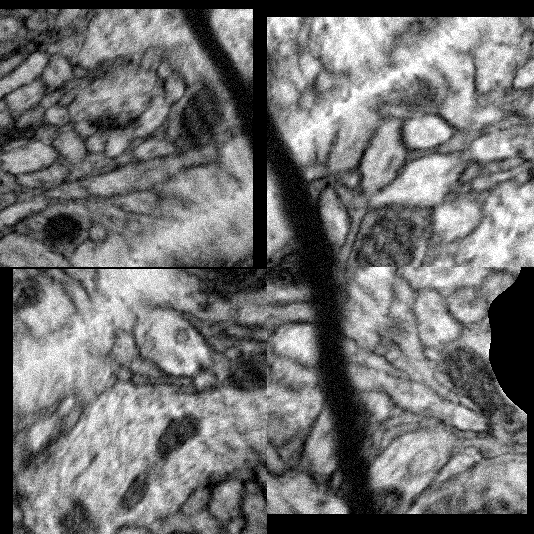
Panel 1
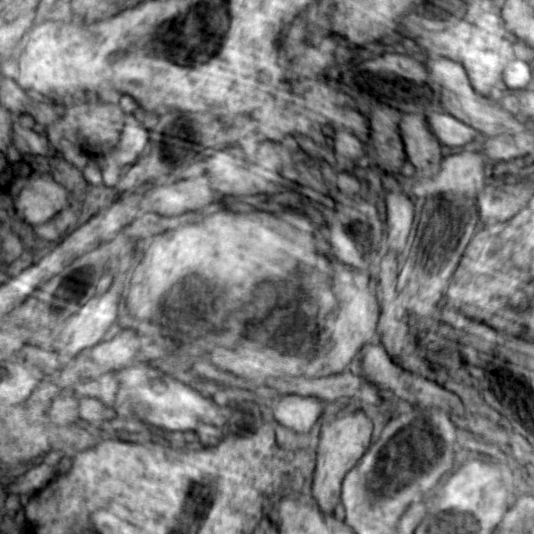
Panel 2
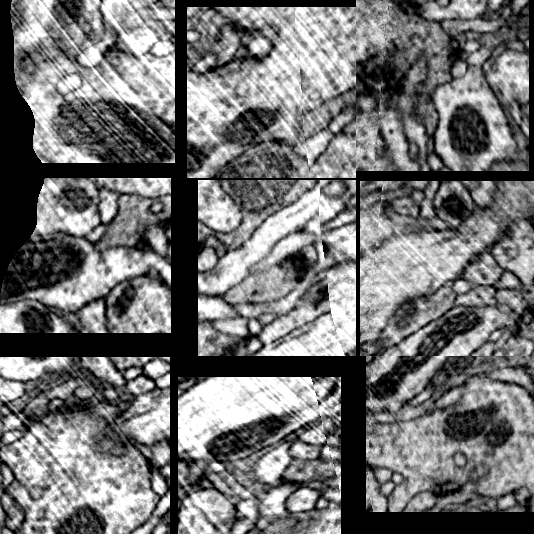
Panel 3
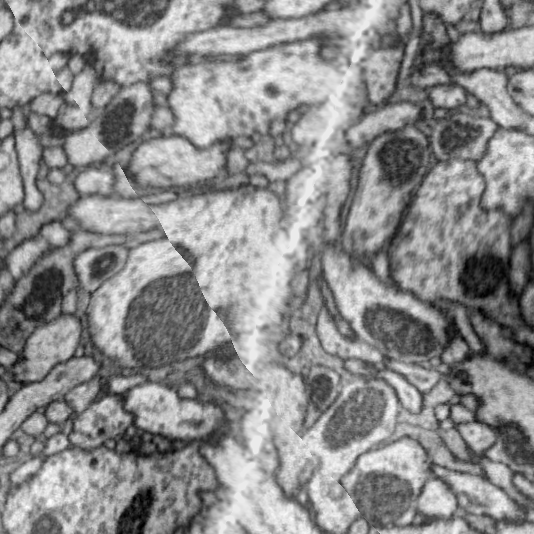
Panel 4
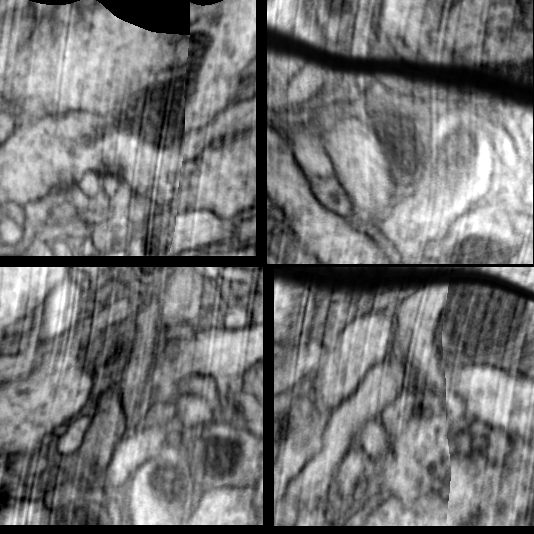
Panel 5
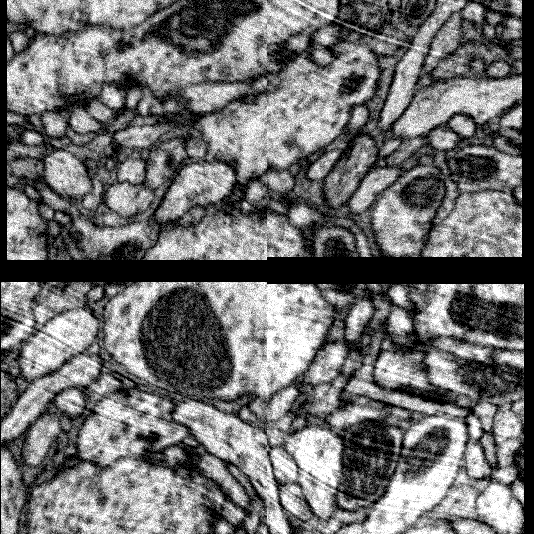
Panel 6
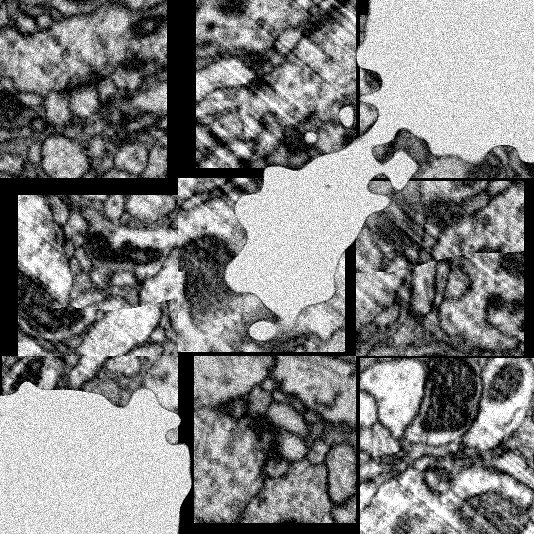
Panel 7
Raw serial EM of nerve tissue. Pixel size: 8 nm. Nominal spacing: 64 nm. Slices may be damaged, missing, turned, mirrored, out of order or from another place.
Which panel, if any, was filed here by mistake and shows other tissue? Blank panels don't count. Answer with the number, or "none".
3

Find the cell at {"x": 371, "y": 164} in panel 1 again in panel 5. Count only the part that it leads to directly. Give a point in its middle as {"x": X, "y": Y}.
{"x": 139, "y": 366}

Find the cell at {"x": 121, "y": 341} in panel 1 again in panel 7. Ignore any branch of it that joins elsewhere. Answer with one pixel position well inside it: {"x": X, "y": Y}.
{"x": 127, "y": 362}

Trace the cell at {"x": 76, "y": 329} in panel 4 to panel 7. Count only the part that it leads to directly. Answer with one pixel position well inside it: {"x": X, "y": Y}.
{"x": 129, "y": 324}

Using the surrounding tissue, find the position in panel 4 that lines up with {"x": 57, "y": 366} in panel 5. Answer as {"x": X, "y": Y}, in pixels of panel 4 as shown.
{"x": 290, "y": 48}

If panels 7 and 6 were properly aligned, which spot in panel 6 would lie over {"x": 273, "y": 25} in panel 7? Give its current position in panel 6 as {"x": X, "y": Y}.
{"x": 237, "y": 61}

